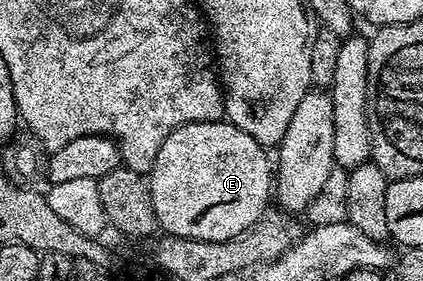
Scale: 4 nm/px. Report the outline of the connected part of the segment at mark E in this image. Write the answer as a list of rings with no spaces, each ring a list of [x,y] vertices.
[[[227,119],[218,121],[187,121],[182,127],[178,127],[166,139],[166,143],[162,143],[162,147],[158,147],[158,155],[152,164],[152,172],[147,174],[148,190],[154,199],[154,215],[158,215],[158,223],[160,229],[164,233],[169,233],[175,237],[189,237],[190,239],[202,239],[203,241],[225,241],[226,239],[234,239],[238,235],[242,235],[242,231],[249,229],[251,225],[269,208],[270,198],[274,193],[274,165],[266,154],[265,146],[259,145],[258,142],[250,135],[246,135],[246,131],[242,131],[238,127],[234,127]]]

